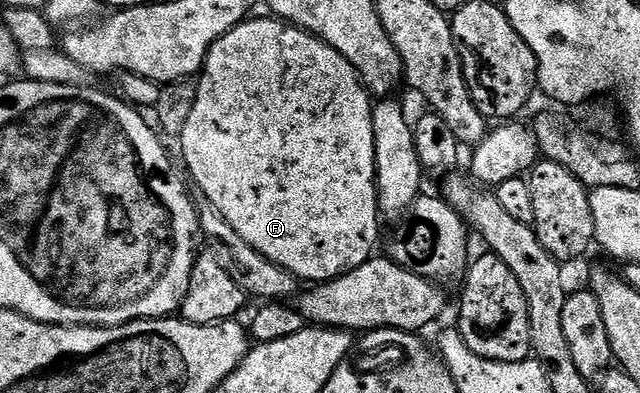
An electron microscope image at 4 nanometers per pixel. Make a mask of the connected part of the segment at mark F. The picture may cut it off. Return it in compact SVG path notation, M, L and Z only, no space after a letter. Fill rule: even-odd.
M277 18L254 19L243 20L210 47L206 63L202 65L196 80L196 106L192 106L192 114L188 114L188 123L184 125L180 137L182 156L186 159L184 168L189 179L198 183L201 195L208 202L212 202L216 210L220 210L224 222L228 222L228 226L232 226L232 230L236 230L236 234L240 234L240 238L244 238L244 242L252 246L252 250L256 250L266 260L276 262L276 266L288 270L300 282L334 280L345 272L356 270L365 260L371 259L376 252L374 247L378 244L380 215L377 200L376 141L372 132L372 97L362 85L362 79L352 62L348 62L344 54L332 50L332 46L328 46L328 42L324 42L320 36L314 36L302 28L297 28L295 24L288 24Z

